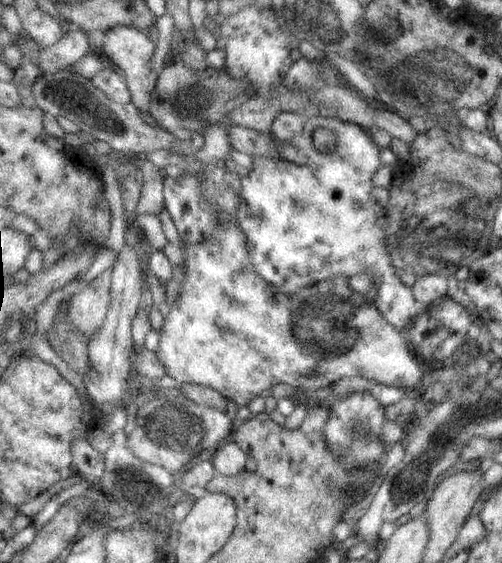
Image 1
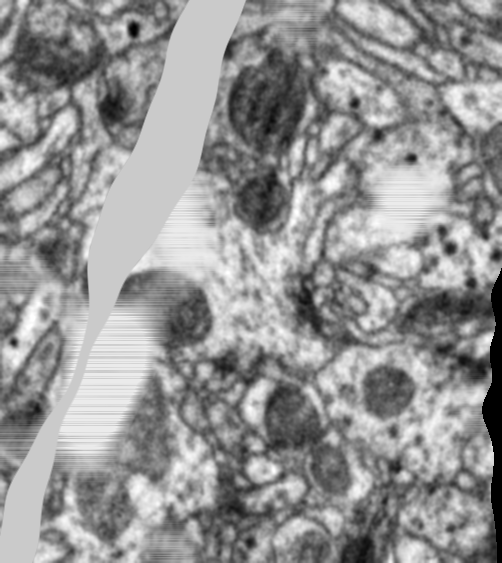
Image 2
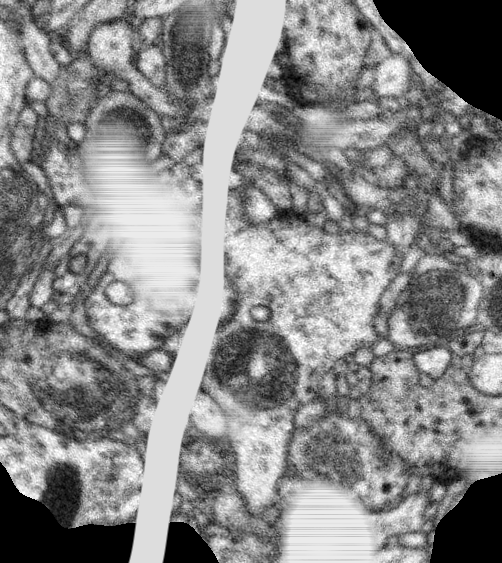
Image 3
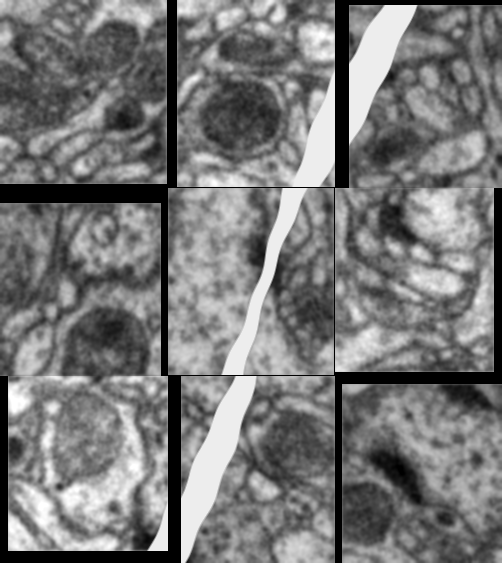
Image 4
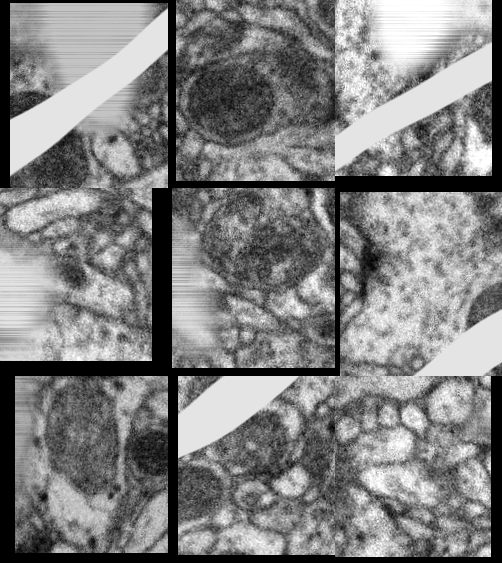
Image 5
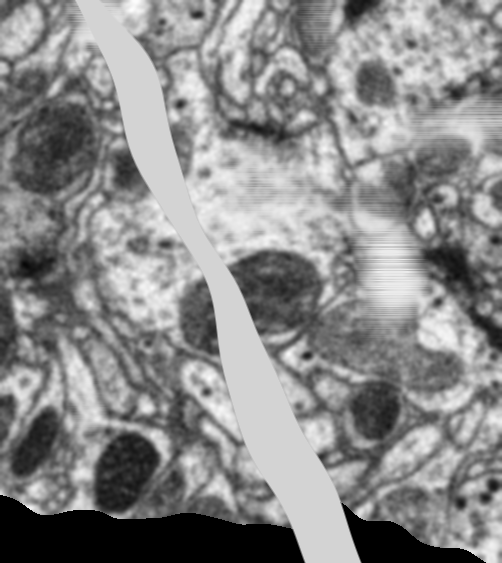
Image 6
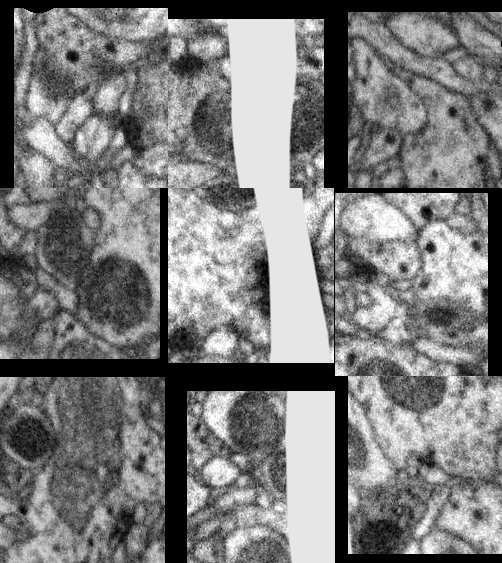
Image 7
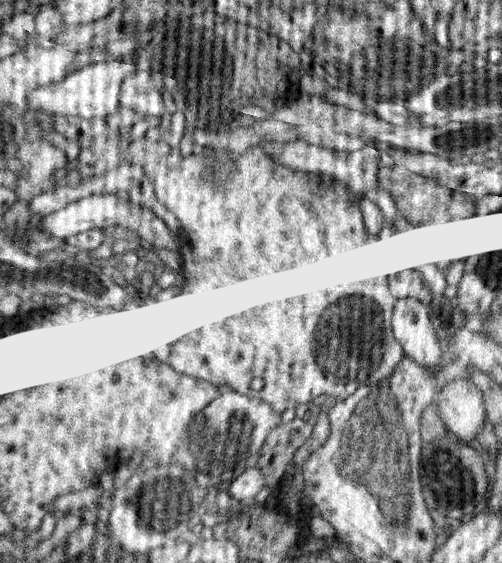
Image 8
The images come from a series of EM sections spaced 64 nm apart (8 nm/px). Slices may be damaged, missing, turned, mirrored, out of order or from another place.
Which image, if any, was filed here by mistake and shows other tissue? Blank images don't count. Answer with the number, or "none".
none

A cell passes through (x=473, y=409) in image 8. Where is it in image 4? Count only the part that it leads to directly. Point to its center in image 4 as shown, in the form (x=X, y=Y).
(x=218, y=331)

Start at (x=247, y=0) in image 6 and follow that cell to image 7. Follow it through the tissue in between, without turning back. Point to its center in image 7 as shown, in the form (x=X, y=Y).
(x=370, y=217)

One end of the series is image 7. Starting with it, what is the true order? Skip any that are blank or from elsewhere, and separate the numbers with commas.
7, 2, 6, 8, 5, 4, 3, 1

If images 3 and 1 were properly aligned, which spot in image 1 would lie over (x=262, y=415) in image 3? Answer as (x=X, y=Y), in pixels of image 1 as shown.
(x=363, y=350)

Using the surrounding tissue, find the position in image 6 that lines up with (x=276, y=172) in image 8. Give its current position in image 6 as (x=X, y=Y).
(x=108, y=231)

